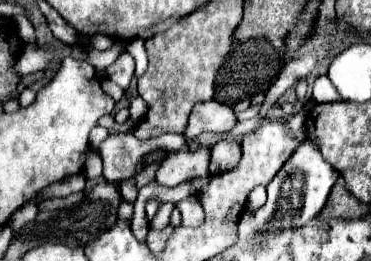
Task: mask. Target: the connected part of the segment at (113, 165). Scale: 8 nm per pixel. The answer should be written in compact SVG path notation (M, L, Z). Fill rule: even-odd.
M110 134L96 150L104 162L104 178L120 182L136 174L136 164L152 150L186 150L186 138L180 134L162 134L140 140L134 134Z

